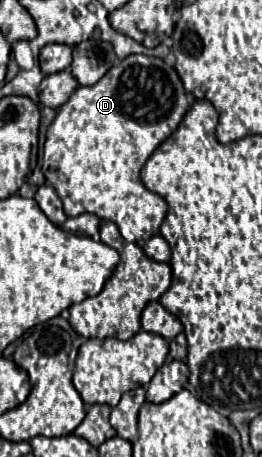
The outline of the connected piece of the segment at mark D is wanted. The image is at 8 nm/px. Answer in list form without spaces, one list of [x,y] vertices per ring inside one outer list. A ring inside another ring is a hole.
[[[129,55],[129,59],[123,59],[119,65],[111,67],[93,87],[77,87],[71,99],[59,109],[55,121],[49,125],[43,147],[45,179],[61,197],[67,217],[91,213],[99,219],[113,221],[123,239],[129,243],[141,245],[157,235],[159,225],[167,215],[167,203],[141,183],[139,171],[151,153],[177,129],[187,109],[189,103],[177,71],[165,65],[159,57]]]

